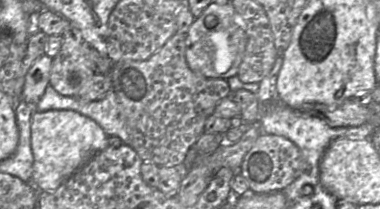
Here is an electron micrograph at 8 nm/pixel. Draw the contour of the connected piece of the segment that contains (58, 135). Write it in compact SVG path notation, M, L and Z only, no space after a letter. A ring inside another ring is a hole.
M72 110L35 111L31 118L33 173L31 183L39 191L54 191L88 159L108 146L108 136L92 119Z

